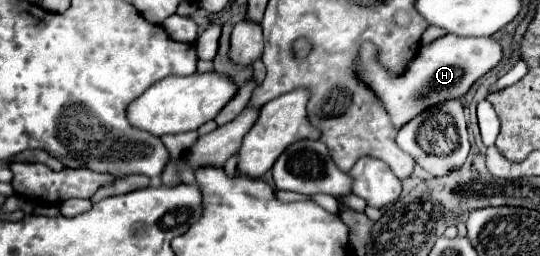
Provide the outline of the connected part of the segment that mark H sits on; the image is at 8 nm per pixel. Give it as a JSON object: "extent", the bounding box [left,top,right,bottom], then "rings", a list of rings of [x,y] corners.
{"extent":[358,35,502,127],"rings":[[[444,35],[442,39],[419,49],[416,57],[406,67],[404,75],[392,77],[376,63],[376,49],[374,45],[366,43],[360,49],[358,57],[358,73],[360,79],[370,83],[374,93],[380,101],[384,101],[386,111],[390,113],[396,127],[402,127],[404,121],[414,119],[422,109],[436,105],[438,101],[446,101],[446,97],[462,97],[470,85],[488,73],[502,57],[502,47],[492,37],[456,37]]]}

